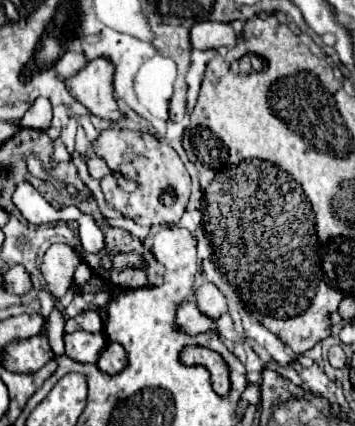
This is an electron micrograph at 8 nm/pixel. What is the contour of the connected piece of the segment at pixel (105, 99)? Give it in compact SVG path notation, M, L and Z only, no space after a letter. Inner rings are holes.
M99 56L89 60L75 76L69 76L67 80L77 80L77 100L91 114L105 120L119 120L121 112L115 100L113 76L115 76L113 62Z

